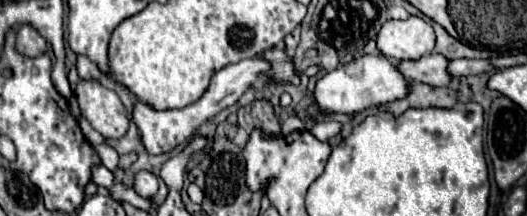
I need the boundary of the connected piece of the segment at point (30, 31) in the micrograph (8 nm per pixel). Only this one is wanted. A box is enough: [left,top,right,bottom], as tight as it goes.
[17,24,47,56]

